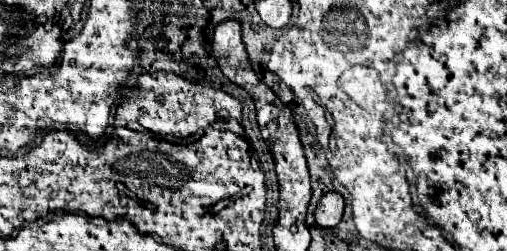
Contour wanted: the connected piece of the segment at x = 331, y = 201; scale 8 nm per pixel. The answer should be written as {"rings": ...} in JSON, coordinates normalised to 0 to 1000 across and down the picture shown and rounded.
{"rings":[[[653,761],[653,769],[637,777],[621,825],[621,896],[637,904],[637,912],[661,904],[677,865],[677,825],[680,825],[680,801],[669,769]]]}

